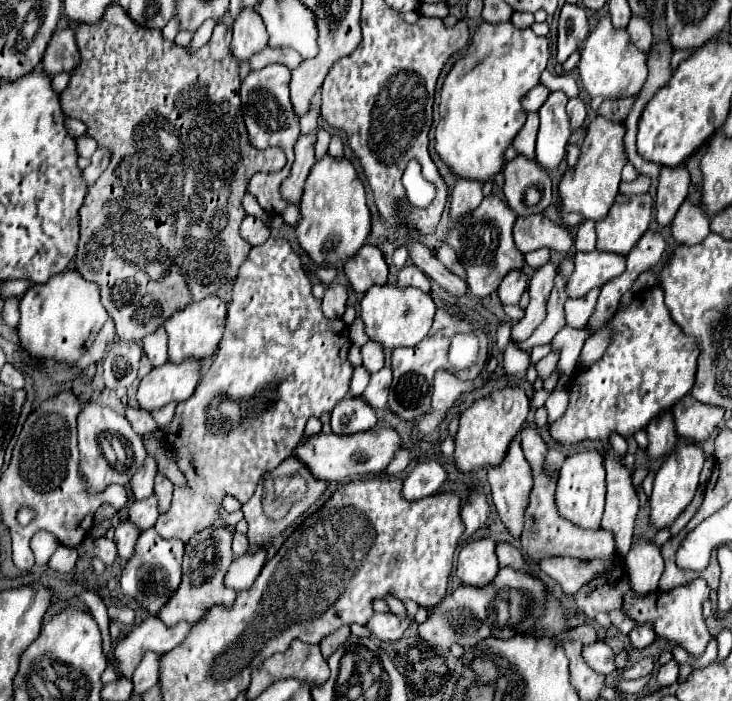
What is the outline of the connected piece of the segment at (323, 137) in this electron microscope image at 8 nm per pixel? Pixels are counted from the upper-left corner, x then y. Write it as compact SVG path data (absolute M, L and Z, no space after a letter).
M320 129L318 141L316 141L316 159L324 157L328 153L328 143L330 143L330 133L326 129Z

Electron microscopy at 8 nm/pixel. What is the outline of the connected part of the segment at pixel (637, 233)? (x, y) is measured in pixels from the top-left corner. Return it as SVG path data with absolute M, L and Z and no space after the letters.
M618 193L608 215L596 223L596 249L628 255L652 219L652 197Z

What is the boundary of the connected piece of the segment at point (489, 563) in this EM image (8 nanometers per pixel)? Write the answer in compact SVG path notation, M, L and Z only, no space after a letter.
M474 539L462 545L456 561L456 575L464 585L486 587L496 573L496 543L492 539Z

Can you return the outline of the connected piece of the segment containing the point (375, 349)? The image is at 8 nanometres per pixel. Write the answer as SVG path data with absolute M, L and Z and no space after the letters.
M368 341L364 347L362 347L362 357L364 357L364 367L374 373L374 371L380 371L384 367L384 355L382 355L382 345L376 343L376 341Z

